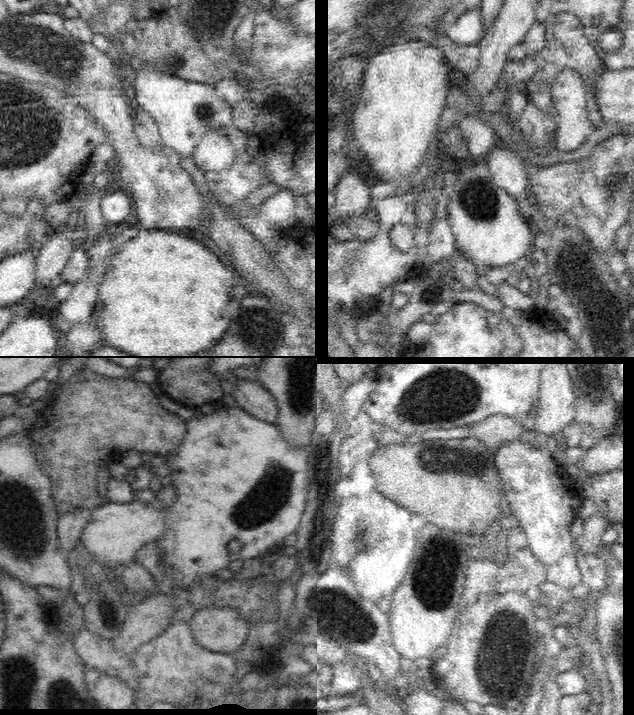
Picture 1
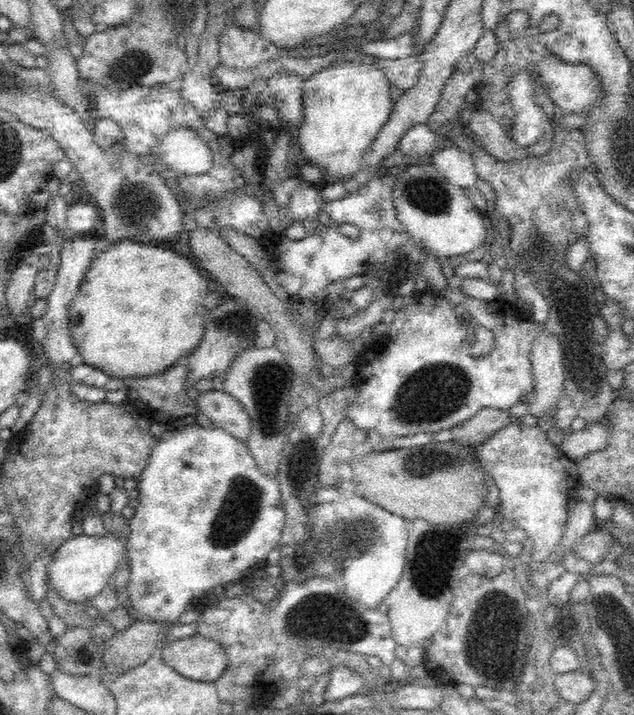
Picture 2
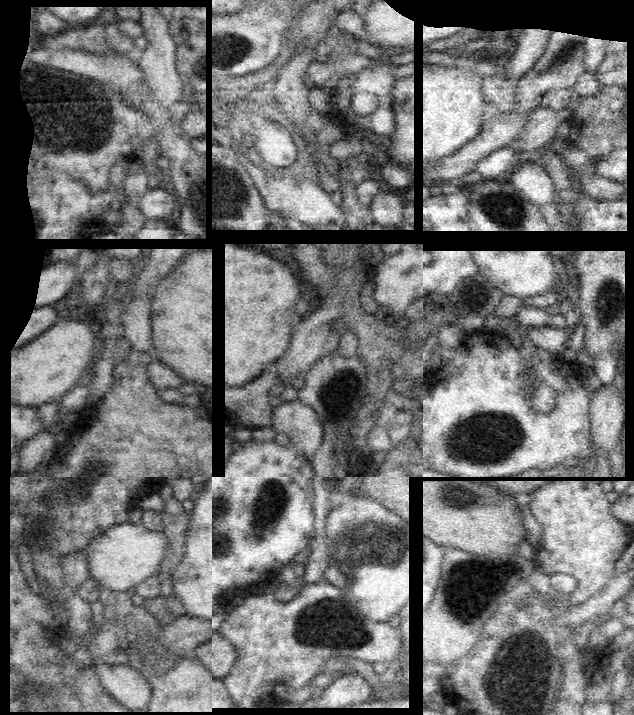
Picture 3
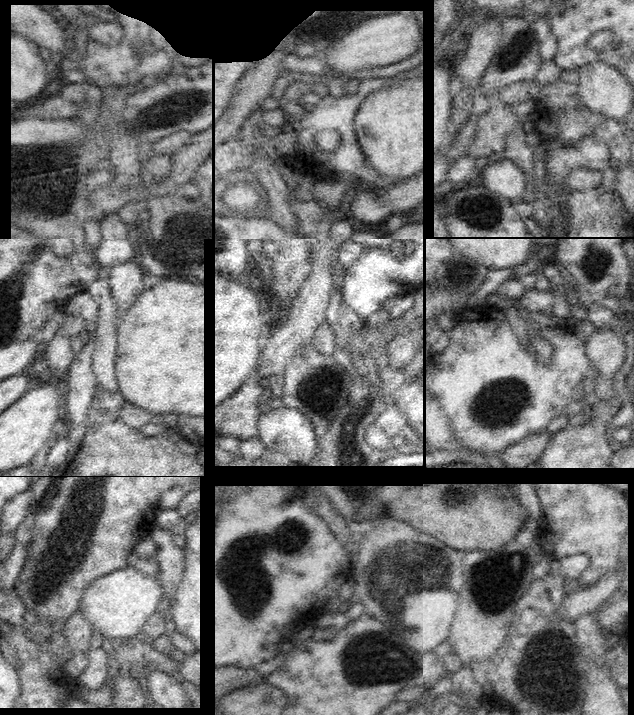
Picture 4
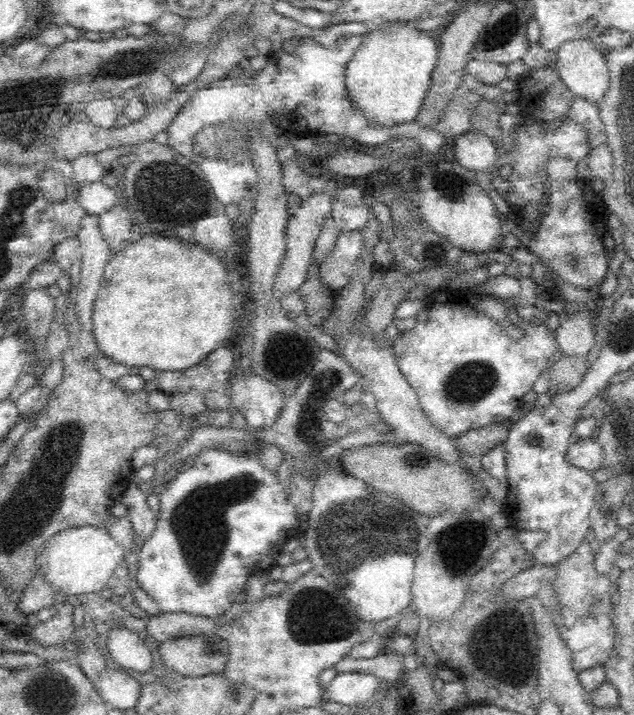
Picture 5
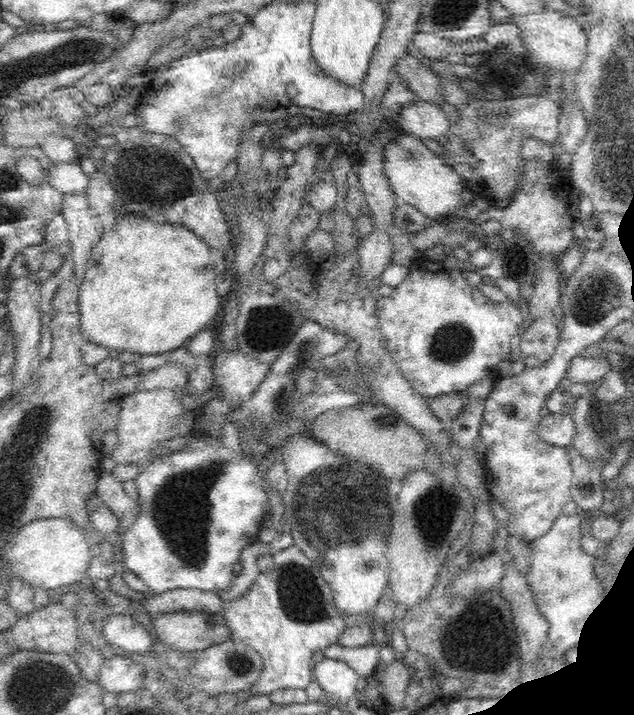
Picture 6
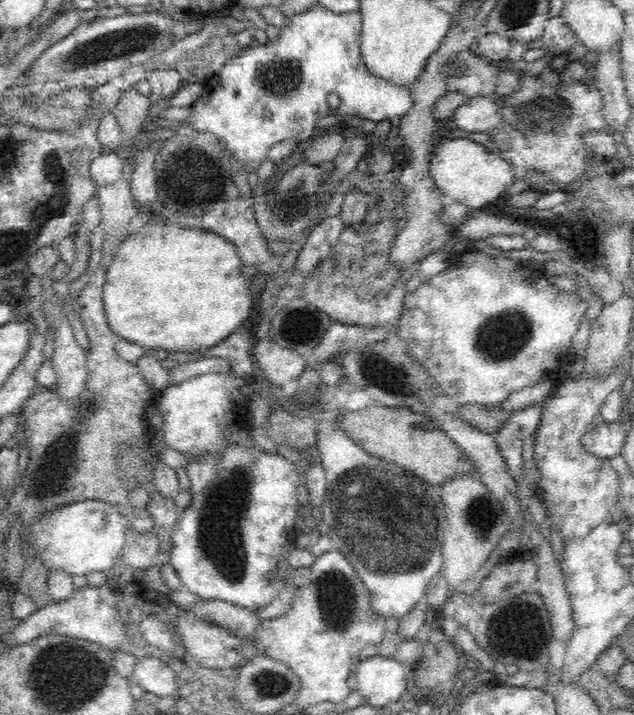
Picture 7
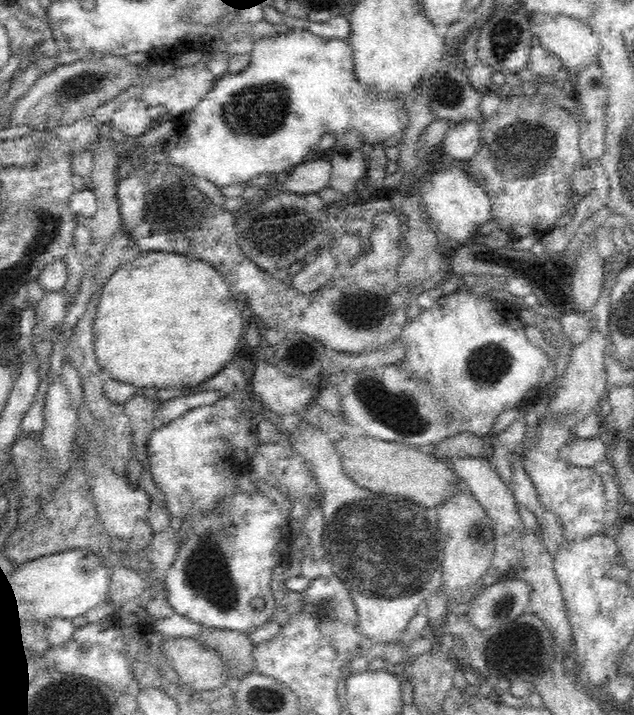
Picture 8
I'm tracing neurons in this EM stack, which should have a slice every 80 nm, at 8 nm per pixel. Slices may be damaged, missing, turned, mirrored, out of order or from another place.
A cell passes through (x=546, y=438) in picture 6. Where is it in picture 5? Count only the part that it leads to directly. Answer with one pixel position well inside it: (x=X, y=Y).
(x=587, y=455)

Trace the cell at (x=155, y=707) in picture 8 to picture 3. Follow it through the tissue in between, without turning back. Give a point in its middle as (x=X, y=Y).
(x=132, y=689)

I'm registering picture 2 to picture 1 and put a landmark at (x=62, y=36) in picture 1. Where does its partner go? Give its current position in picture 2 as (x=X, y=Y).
(x=8, y=61)

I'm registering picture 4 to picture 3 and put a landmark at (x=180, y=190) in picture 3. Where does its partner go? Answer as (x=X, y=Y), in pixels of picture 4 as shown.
(x=158, y=238)

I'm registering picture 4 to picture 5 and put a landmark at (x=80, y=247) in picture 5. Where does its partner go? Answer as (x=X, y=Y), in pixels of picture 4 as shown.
(x=94, y=300)

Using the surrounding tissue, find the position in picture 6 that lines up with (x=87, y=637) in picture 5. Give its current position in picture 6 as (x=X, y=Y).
(x=76, y=627)

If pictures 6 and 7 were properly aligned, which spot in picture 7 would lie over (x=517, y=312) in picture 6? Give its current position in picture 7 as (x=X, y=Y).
(x=586, y=298)

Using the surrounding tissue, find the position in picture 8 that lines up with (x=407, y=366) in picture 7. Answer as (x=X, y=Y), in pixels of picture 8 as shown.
(x=407, y=401)

